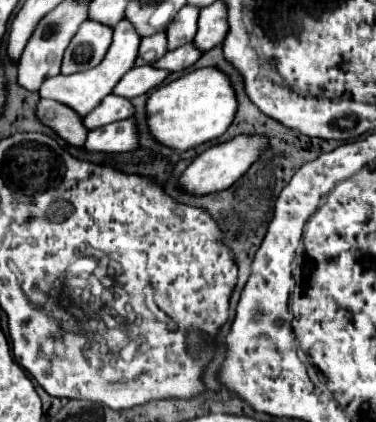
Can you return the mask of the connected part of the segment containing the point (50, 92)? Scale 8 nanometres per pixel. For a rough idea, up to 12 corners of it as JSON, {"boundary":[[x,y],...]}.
{"boundary":[[126,19],[114,27],[100,65],[56,75],[40,97],[86,117],[134,67],[138,33]]}

